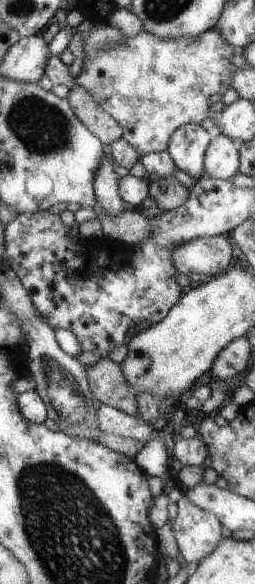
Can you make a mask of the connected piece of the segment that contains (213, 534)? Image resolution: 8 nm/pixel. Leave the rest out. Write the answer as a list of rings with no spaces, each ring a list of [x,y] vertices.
[[[184,495],[177,501],[177,515],[171,524],[179,553],[190,567],[199,565],[223,539],[223,526],[213,512],[201,510]]]

